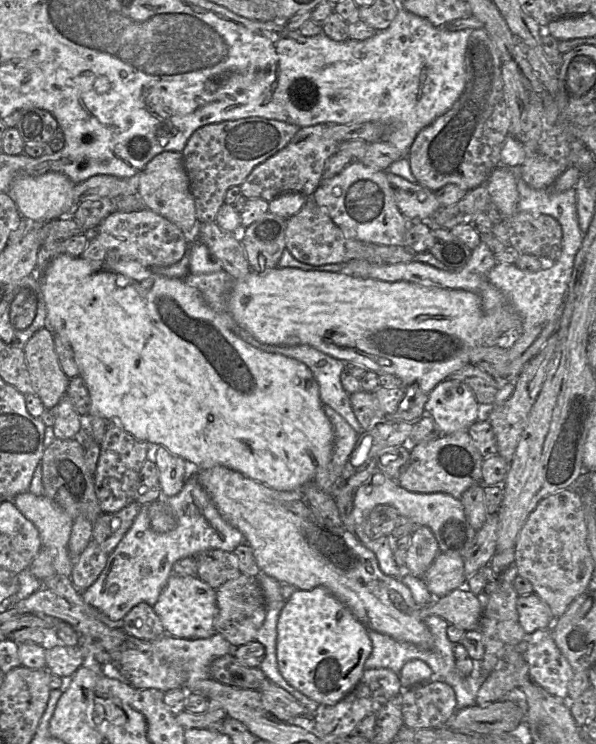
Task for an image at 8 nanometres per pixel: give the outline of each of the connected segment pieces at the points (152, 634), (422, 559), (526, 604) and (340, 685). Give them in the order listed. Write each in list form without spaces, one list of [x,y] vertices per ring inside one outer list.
[[[139,603],[120,622],[120,627],[129,635],[141,640],[154,640],[165,634],[165,628],[153,606]]]
[[[415,526],[406,551],[405,566],[414,577],[422,577],[439,553],[437,540],[427,526]]]
[[[535,593],[519,596],[516,602],[519,623],[527,634],[551,628],[555,620],[549,605]]]
[[[323,586],[295,590],[284,602],[277,621],[276,658],[278,670],[288,684],[319,704],[332,705],[359,682],[364,663],[372,651],[367,628],[350,609]]]

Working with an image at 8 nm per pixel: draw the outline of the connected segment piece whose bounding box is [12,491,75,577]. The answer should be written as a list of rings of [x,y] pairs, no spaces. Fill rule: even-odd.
[[[27,491],[12,502],[37,528],[42,546],[52,555],[56,574],[70,577],[75,560],[69,553],[68,542],[74,520],[45,495],[36,496]]]

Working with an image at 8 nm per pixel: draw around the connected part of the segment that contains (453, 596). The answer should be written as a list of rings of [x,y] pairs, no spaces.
[[[459,588],[438,598],[429,606],[420,606],[422,620],[428,615],[437,615],[464,631],[478,629],[482,613],[483,608],[477,596],[469,590]]]

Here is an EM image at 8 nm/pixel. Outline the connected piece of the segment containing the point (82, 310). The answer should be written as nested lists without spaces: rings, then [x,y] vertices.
[[[63,253],[51,261],[40,282],[47,309],[45,328],[52,334],[66,335],[74,352],[79,376],[84,379],[89,391],[90,410],[82,418],[98,416],[119,422],[136,439],[164,446],[183,458],[194,471],[221,465],[279,491],[299,491],[329,462],[333,450],[333,429],[323,411],[319,387],[310,369],[298,360],[263,351],[244,342],[208,306],[201,292],[190,286],[184,278],[156,274],[134,260],[119,260],[115,264],[90,263],[81,256]]]

